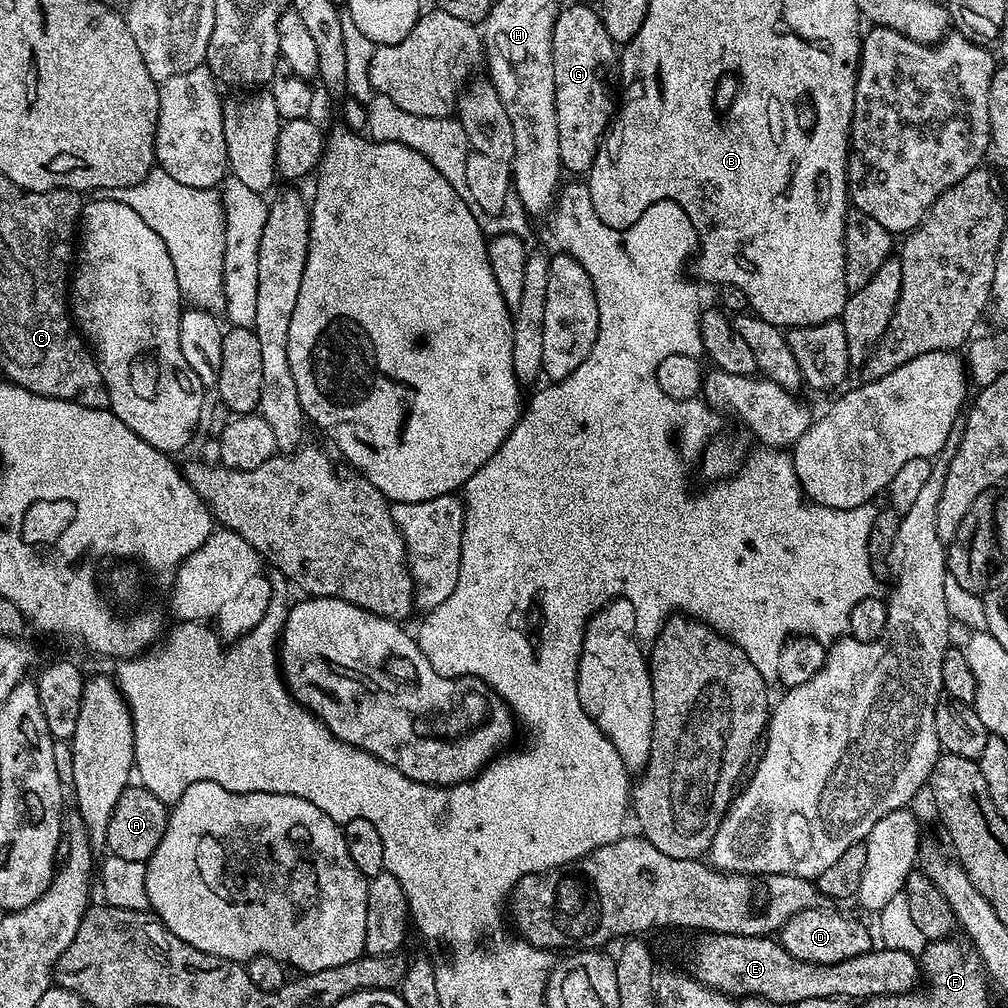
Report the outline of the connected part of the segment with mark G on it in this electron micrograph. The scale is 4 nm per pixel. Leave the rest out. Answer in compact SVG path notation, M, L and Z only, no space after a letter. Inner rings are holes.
M572 4L569 8L568 5L561 7L556 16L552 57L560 163L572 174L587 174L591 172L596 152L614 120L612 80L614 84L618 46L610 34L606 34L606 26L602 26L600 13L593 5L591 8L588 4Z

